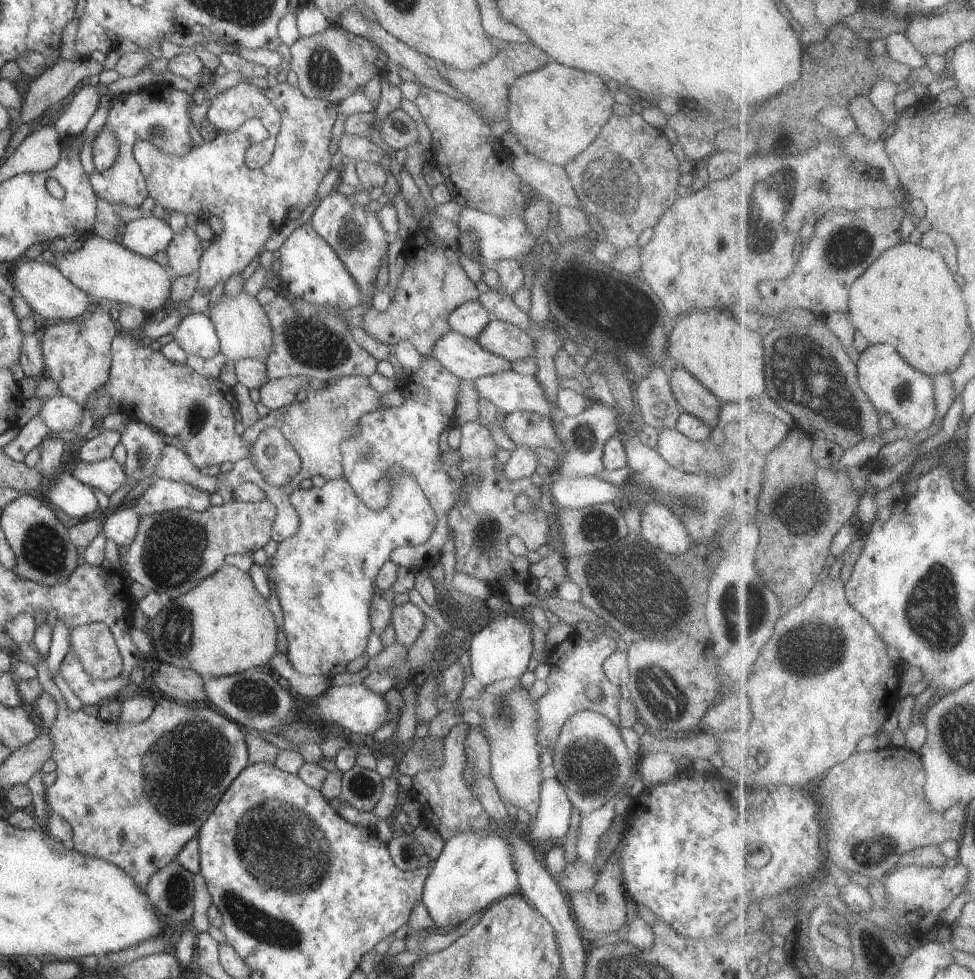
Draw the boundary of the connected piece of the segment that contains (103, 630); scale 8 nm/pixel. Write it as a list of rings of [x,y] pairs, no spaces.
[[[104,623],[70,628],[70,652],[94,680],[112,680],[123,673],[123,657],[110,628]]]

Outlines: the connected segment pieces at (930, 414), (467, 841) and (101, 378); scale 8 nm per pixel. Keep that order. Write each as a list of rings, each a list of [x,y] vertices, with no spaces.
[[[892,344],[872,345],[861,354],[861,359],[857,362],[861,369],[862,386],[870,394],[870,398],[877,405],[880,413],[890,414],[898,428],[906,429],[909,433],[922,432],[936,423],[938,416],[938,406],[936,406],[936,386],[934,386],[934,376],[929,376],[915,368]]]
[[[490,820],[488,832],[464,830],[446,840],[442,854],[433,862],[426,878],[422,902],[434,925],[449,931],[496,901],[518,892],[518,874],[512,858],[512,846],[502,836],[496,822]]]
[[[93,303],[84,314],[75,320],[58,320],[40,332],[44,375],[42,380],[50,379],[60,388],[60,394],[86,406],[88,396],[106,385],[112,365],[111,343],[121,332],[118,324],[112,321],[106,305]]]

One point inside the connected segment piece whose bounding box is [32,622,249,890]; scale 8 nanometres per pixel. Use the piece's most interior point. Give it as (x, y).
(134, 794)

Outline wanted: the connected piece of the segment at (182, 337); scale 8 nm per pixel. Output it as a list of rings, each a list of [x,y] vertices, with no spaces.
[[[190,313],[174,330],[175,340],[186,355],[210,359],[220,353],[218,334],[206,313]]]

